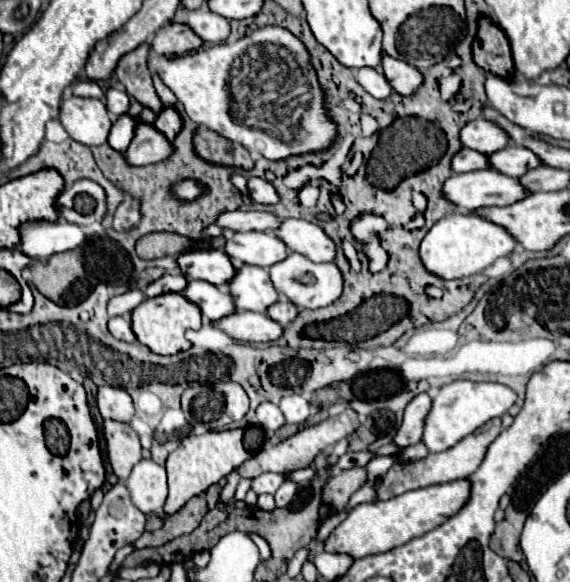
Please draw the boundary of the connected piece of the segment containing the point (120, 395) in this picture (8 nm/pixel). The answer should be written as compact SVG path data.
M100 385L96 393L96 401L104 419L130 421L134 417L132 399L124 389L118 389L112 385Z

